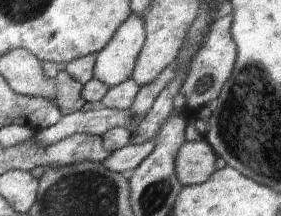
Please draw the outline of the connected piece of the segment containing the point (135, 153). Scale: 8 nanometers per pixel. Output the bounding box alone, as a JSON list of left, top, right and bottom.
[102,141,156,178]

